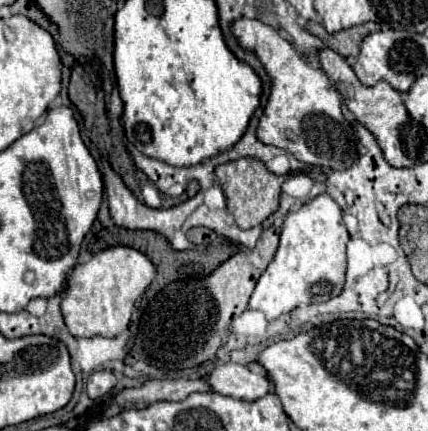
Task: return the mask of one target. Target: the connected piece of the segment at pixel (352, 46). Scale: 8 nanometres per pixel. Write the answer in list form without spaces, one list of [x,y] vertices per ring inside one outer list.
[[[308,22],[306,24],[306,30],[314,36],[318,36],[328,48],[332,48],[334,52],[338,52],[340,56],[348,58],[348,56],[356,56],[358,50],[360,50],[360,42],[370,34],[370,32],[376,32],[380,30],[380,26],[376,22],[366,22],[362,26],[354,26],[350,30],[342,30],[338,34],[326,34],[324,26],[322,24],[316,24],[316,22]]]

